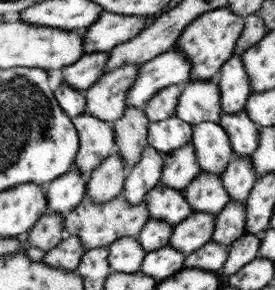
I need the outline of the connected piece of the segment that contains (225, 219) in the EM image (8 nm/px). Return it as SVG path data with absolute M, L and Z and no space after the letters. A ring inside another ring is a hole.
M229 200L220 212L215 214L211 240L228 246L245 232L246 208L242 202Z

